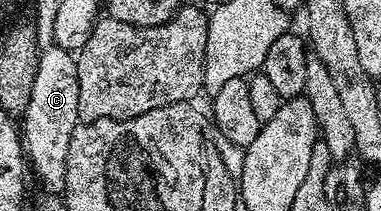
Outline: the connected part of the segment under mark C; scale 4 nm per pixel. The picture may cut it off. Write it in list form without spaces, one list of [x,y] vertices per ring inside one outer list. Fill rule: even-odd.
[[[56,45],[40,48],[35,69],[35,85],[31,85],[31,101],[19,127],[23,155],[50,195],[65,194],[67,181],[67,149],[71,149],[71,133],[79,122],[79,73],[74,52]]]

